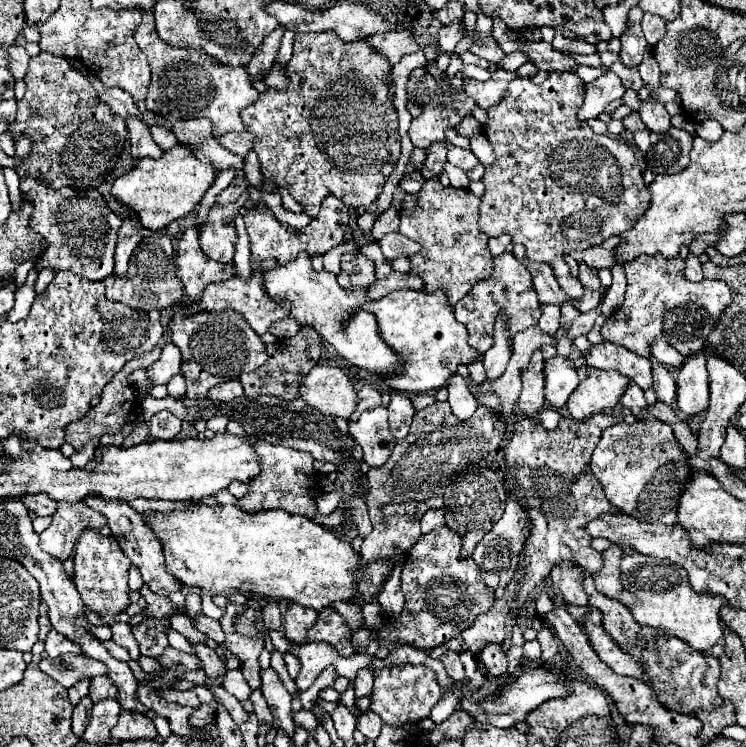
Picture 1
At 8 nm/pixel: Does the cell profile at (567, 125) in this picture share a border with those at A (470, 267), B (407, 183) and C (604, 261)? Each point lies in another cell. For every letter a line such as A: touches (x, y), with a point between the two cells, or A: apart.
A: touches (478, 221)
B: apart
C: touches (596, 244)

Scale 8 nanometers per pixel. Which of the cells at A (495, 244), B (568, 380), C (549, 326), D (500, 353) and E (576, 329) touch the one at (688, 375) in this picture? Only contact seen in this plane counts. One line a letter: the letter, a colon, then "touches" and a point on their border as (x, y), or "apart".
A: apart
B: apart
C: apart
D: apart
E: apart

